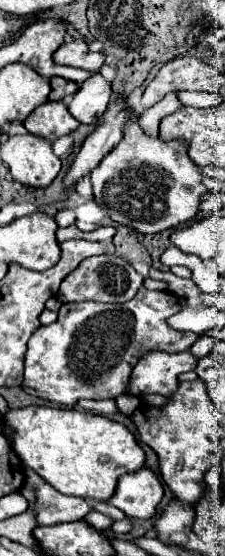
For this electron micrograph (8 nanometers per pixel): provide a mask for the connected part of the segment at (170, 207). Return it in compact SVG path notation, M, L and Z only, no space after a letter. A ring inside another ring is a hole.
M132 117L132 125L124 131L122 145L116 145L104 157L90 173L90 181L96 203L114 223L126 225L142 235L152 235L194 219L208 189L202 183L200 167L184 153L184 145L180 141L164 143L150 139L136 123L136 117Z

